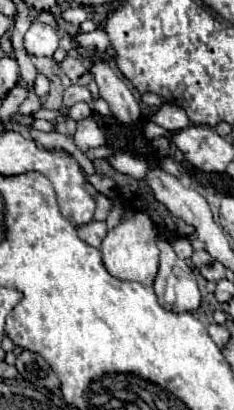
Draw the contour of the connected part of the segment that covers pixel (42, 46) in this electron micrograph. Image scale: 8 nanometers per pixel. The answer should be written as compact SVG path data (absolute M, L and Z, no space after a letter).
M34 20L24 36L24 48L32 56L52 56L58 48L58 38L56 28Z

